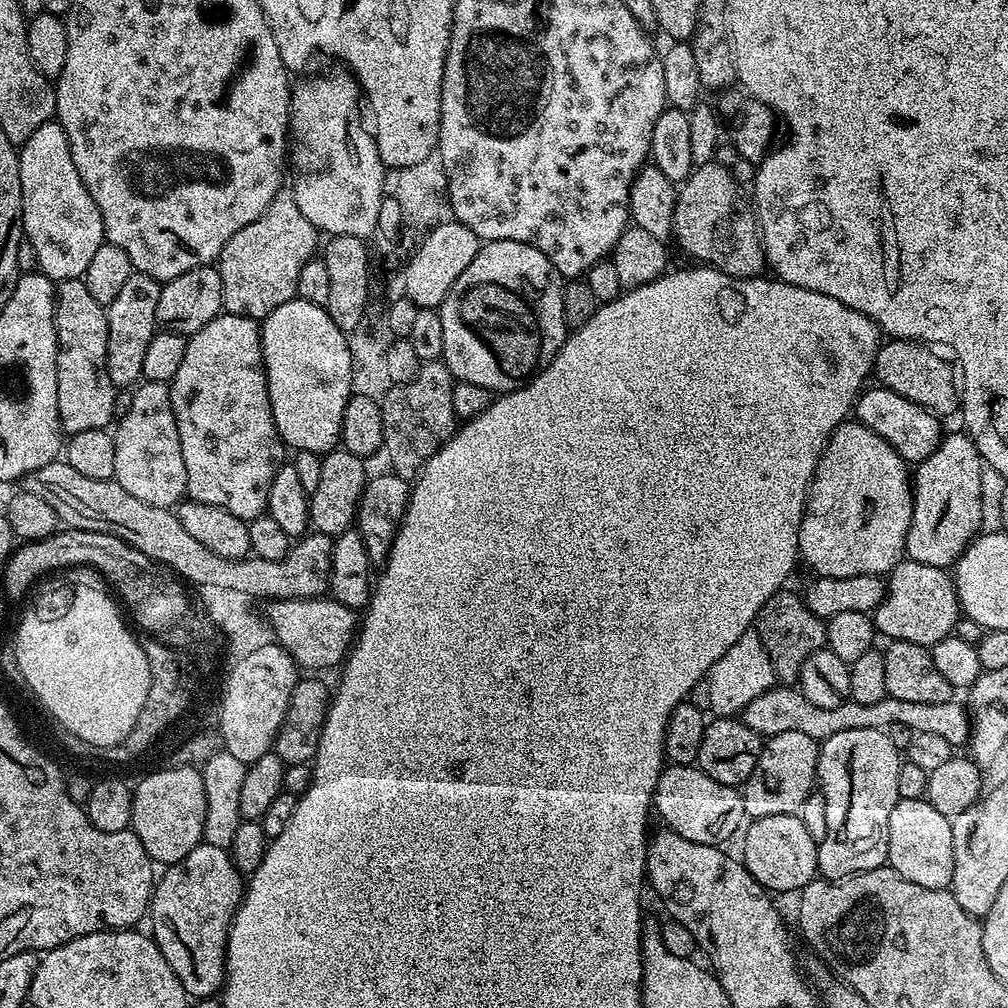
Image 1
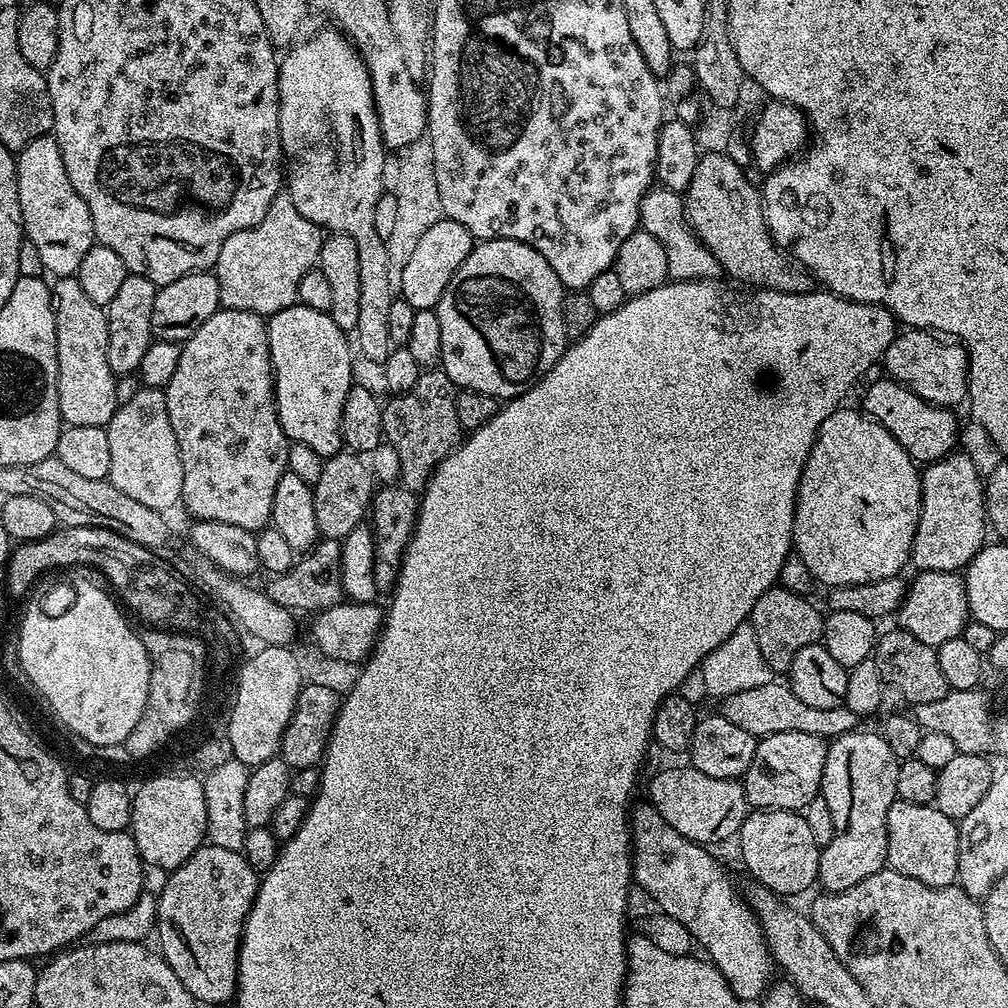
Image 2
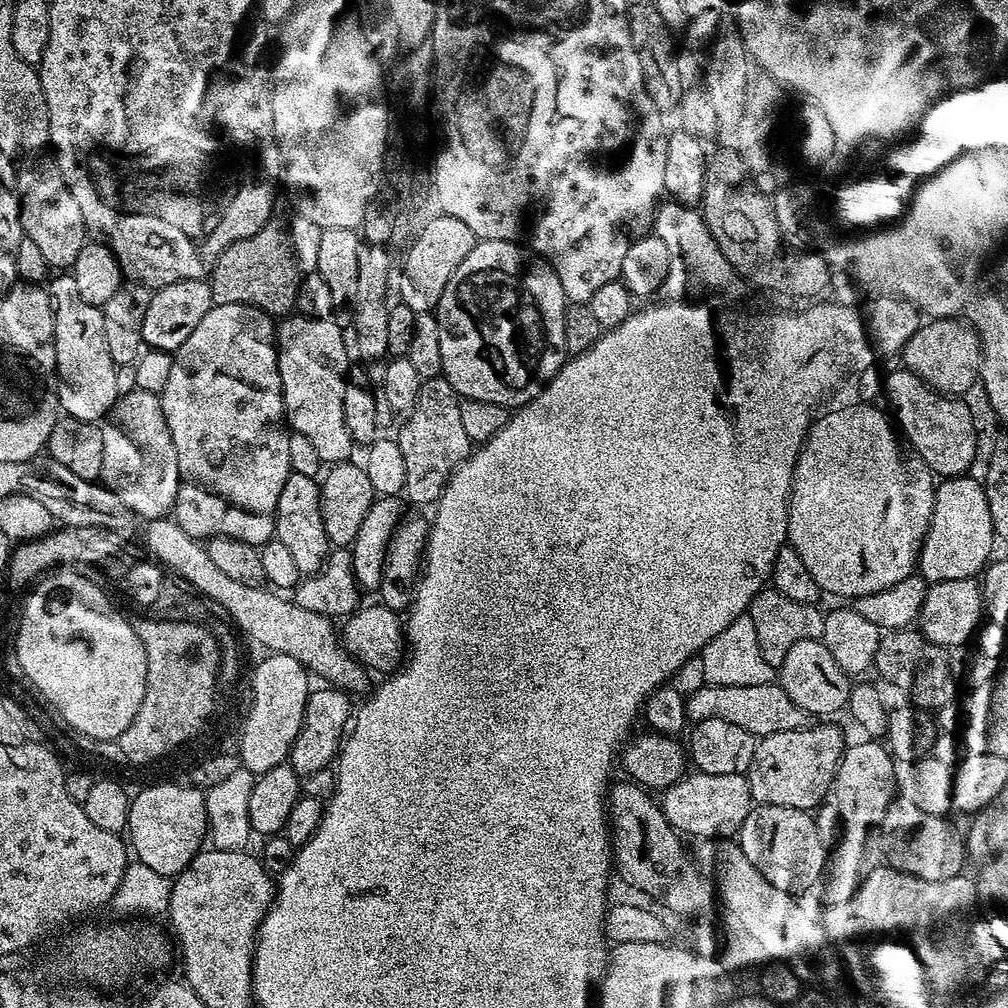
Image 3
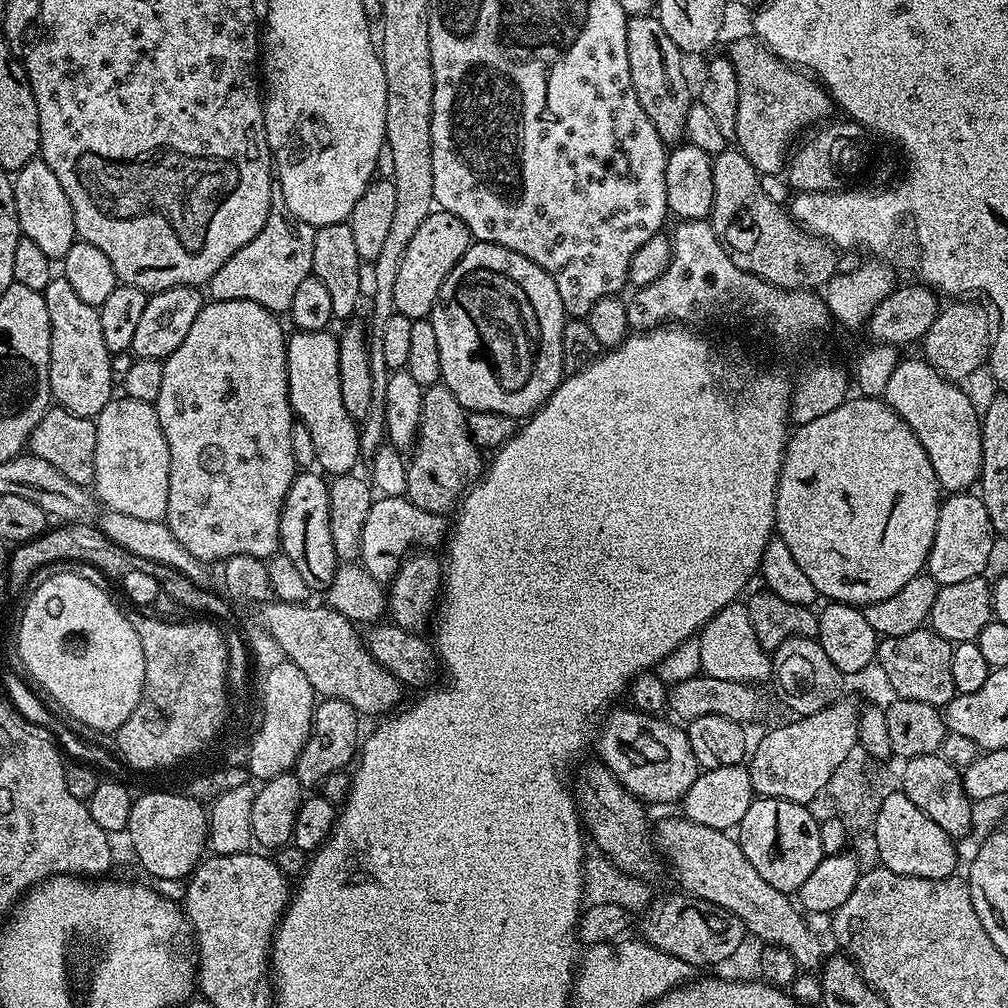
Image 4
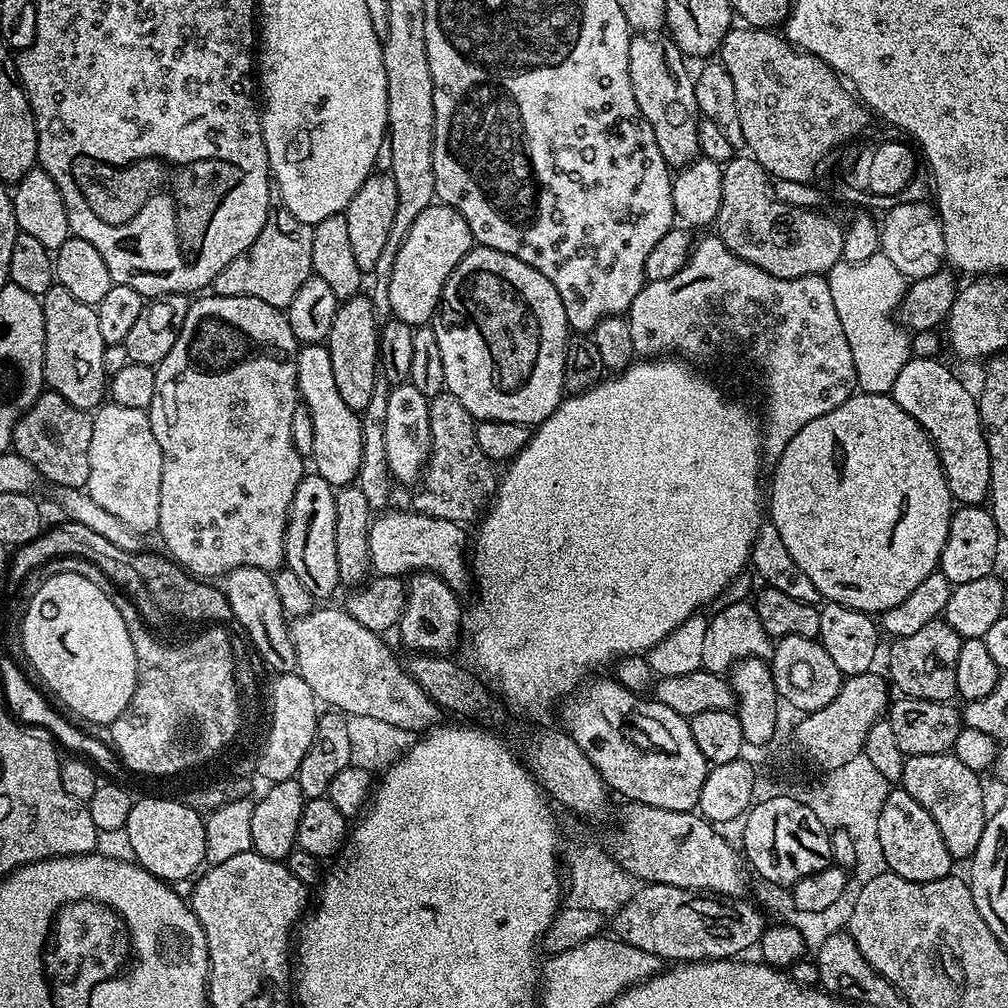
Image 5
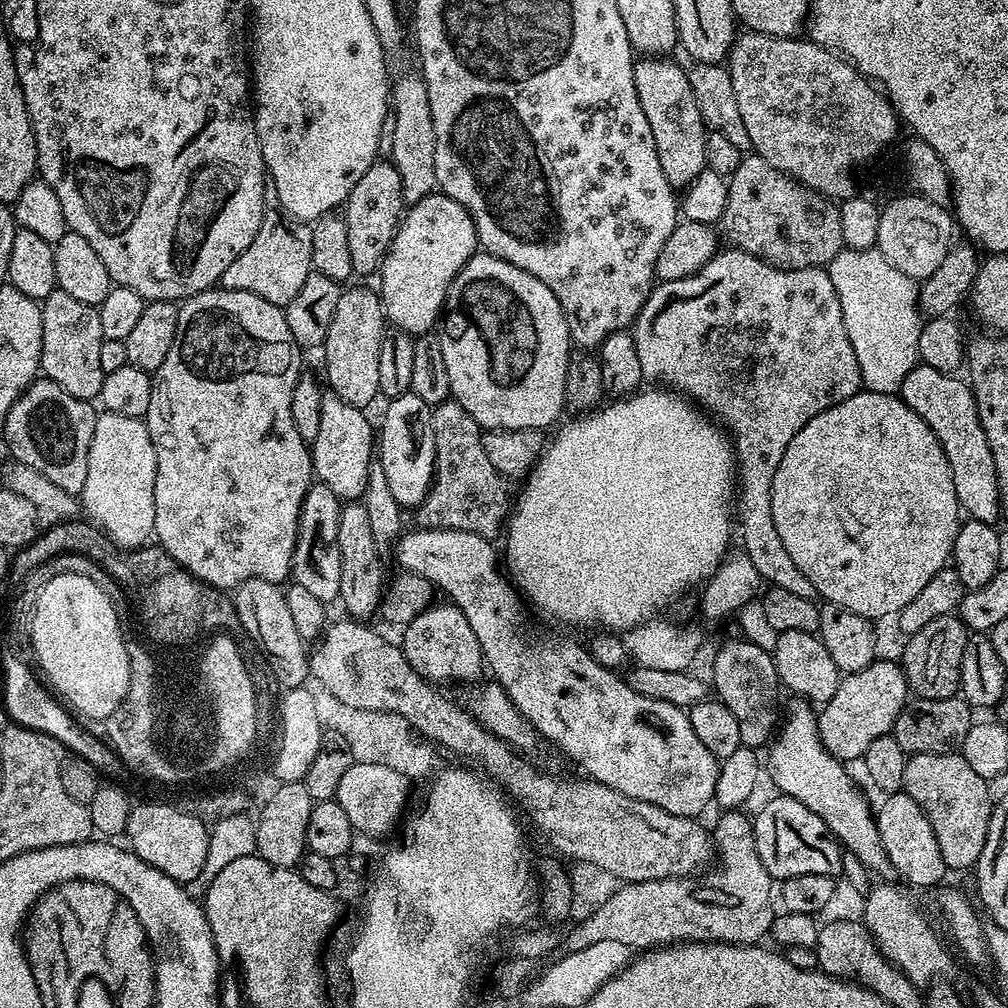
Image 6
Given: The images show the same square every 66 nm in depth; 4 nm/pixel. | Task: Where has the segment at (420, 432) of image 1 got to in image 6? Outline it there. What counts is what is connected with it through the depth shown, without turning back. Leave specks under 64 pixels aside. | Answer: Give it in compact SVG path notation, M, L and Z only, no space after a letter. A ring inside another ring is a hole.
M449 398L432 408L432 425L436 465L426 498L415 509L415 523L422 528L470 530L470 534L499 537L510 515L509 485L486 455L480 424L466 414L461 404Z

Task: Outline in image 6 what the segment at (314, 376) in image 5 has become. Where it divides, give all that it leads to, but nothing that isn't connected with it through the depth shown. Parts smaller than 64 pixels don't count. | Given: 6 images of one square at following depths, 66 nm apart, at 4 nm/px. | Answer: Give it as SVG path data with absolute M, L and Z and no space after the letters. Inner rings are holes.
M325 394L322 398L322 426L318 429L318 438L310 442L312 470L315 479L321 484L330 486L341 502L356 502L363 497L366 490L367 474L374 461L374 424L364 417L361 409L342 402L342 398Z

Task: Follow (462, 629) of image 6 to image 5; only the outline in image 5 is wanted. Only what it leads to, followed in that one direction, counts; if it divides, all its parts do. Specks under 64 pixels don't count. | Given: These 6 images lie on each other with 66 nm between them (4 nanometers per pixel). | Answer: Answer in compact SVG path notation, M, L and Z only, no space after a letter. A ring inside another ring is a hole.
M413 572L407 577L408 601L398 625L400 640L416 654L447 657L462 640L462 608L457 589L433 572Z

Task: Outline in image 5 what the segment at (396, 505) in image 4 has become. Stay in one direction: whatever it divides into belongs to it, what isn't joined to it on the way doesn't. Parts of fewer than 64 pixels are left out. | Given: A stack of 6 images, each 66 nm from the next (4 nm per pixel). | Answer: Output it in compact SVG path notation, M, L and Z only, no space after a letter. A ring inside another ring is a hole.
M385 510L370 526L372 572L378 576L407 577L413 572L438 574L450 587L463 590L470 584L470 536L465 525L446 518L430 518L415 510Z

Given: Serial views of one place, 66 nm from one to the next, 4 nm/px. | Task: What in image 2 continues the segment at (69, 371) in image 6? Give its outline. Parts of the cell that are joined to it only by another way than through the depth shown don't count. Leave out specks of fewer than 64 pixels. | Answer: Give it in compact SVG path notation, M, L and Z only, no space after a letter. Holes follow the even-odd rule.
M75 276L59 277L51 285L51 290L56 310L56 385L61 421L68 426L105 427L118 407L117 377L112 375L106 358L108 317L105 309L86 298Z

